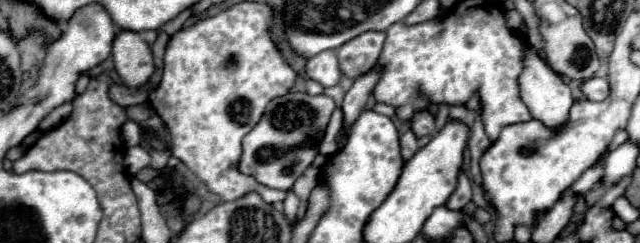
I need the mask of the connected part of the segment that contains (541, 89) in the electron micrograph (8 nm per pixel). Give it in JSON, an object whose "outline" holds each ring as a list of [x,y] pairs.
{"outline":[[[523,45],[523,71],[517,79],[519,83],[519,91],[521,91],[521,99],[523,103],[529,107],[531,115],[535,119],[541,119],[543,123],[549,123],[549,127],[561,127],[561,123],[565,123],[567,115],[569,115],[569,107],[573,105],[573,97],[571,97],[571,89],[569,85],[561,79],[561,75],[557,75],[535,51],[535,47],[531,45]]]}

